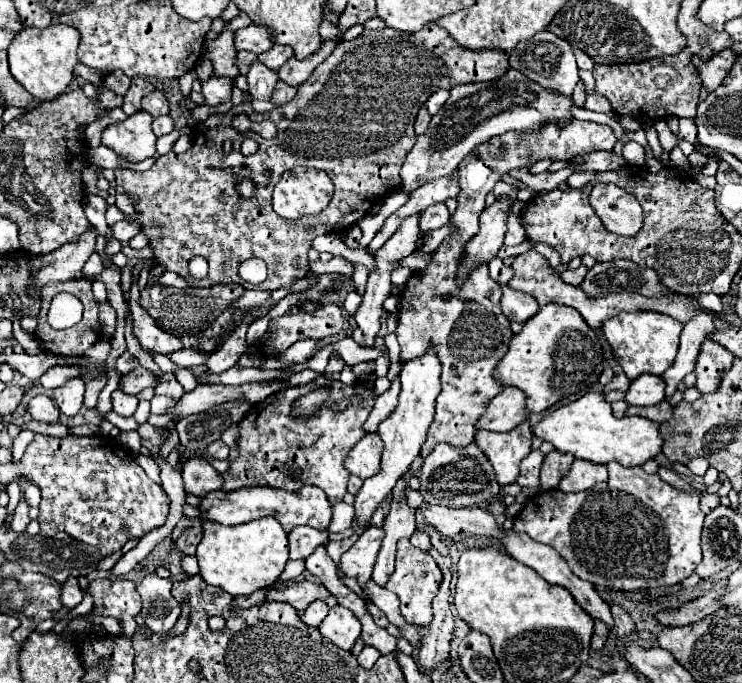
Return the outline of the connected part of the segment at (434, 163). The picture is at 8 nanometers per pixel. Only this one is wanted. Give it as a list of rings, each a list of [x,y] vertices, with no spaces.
[[[510,69],[496,81],[456,85],[450,89],[448,103],[444,103],[444,107],[432,117],[430,129],[416,137],[416,145],[400,169],[402,189],[414,191],[432,179],[454,173],[474,147],[490,141],[494,135],[502,135],[504,131],[536,131],[552,121],[570,123],[572,109],[572,97],[558,95],[556,91],[540,87],[536,81],[524,77],[516,69]]]

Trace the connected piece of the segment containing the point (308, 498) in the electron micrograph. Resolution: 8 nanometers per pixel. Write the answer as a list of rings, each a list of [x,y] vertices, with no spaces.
[[[306,485],[294,493],[284,491],[284,489],[274,489],[274,487],[242,487],[238,491],[228,491],[228,493],[212,491],[212,495],[206,495],[202,499],[200,509],[202,509],[204,519],[212,519],[212,521],[224,523],[224,525],[240,525],[240,523],[248,523],[252,519],[270,515],[280,521],[280,525],[284,527],[286,533],[290,533],[292,529],[296,529],[300,525],[308,525],[308,527],[324,531],[332,517],[332,505],[330,505],[326,493],[314,485]]]

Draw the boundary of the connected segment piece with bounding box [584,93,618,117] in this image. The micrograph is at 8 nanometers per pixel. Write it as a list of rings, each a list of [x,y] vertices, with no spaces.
[[[588,93],[586,97],[586,103],[584,103],[584,109],[590,109],[590,111],[602,111],[602,113],[608,113],[612,117],[618,117],[618,113],[612,109],[612,105],[600,97],[598,93]]]

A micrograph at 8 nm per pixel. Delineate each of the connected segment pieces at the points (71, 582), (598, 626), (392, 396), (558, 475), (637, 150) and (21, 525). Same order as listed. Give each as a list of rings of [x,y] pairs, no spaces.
[[[66,579],[62,583],[62,589],[60,589],[60,601],[62,601],[62,607],[66,609],[72,609],[74,605],[78,605],[82,601],[82,595],[80,595],[80,585],[76,579]]]
[[[596,619],[596,623],[594,623],[594,635],[592,635],[592,643],[590,643],[590,647],[592,647],[594,653],[604,647],[604,643],[608,639],[608,631],[610,631],[608,625],[604,625],[604,621]]]
[[[396,379],[391,383],[390,389],[376,399],[376,403],[374,403],[372,411],[370,411],[370,417],[368,417],[366,425],[364,425],[364,429],[368,433],[374,433],[378,423],[392,411],[392,407],[396,407],[396,399],[398,399],[398,393],[400,393],[400,382]]]
[[[560,451],[548,453],[540,471],[540,491],[557,488],[560,479],[568,475],[572,463],[574,463],[572,455],[564,455]]]
[[[628,141],[626,145],[624,145],[624,149],[622,149],[622,155],[624,155],[624,159],[630,163],[630,165],[644,165],[644,149],[638,145],[638,143],[634,143],[634,141]]]
[[[22,497],[20,503],[18,503],[18,507],[16,507],[16,513],[14,513],[14,517],[12,517],[12,523],[10,523],[14,531],[26,531],[26,525],[30,523],[28,511],[30,511],[30,505],[28,505],[28,501]]]

